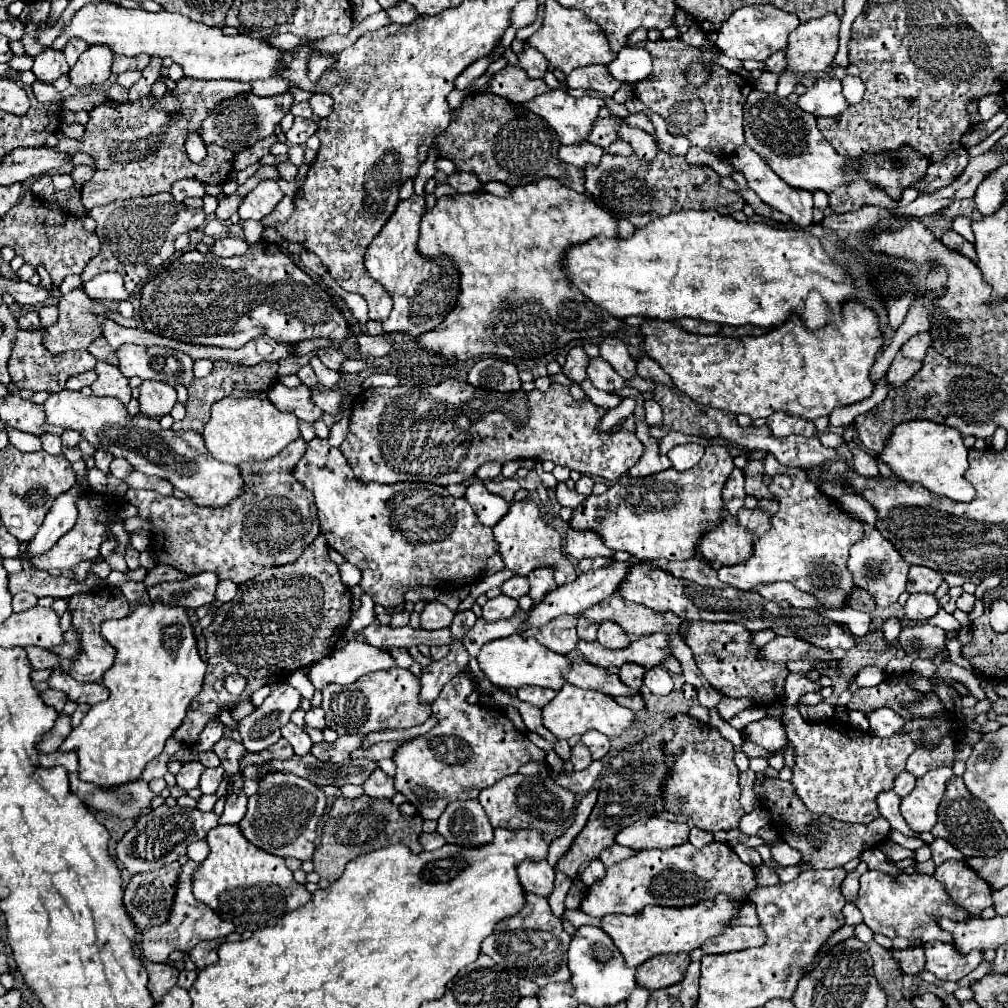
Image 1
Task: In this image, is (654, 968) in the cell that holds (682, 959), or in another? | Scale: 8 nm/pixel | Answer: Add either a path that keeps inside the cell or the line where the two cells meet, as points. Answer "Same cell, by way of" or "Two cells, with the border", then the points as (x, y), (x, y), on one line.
Same cell, by way of (668, 967)

